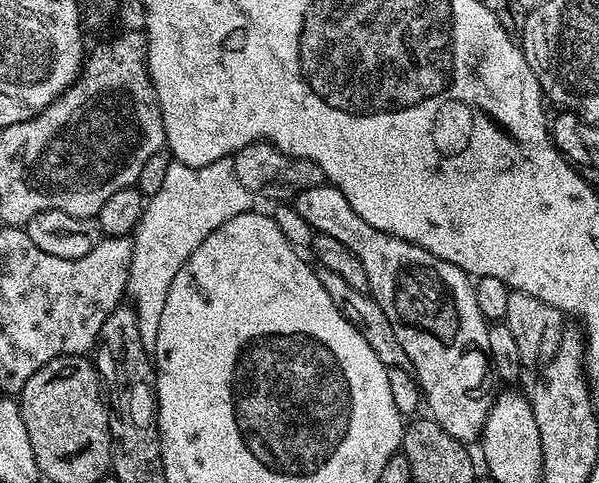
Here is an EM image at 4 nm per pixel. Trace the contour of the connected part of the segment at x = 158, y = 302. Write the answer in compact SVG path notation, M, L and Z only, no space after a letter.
M232 158L220 159L211 165L188 167L182 163L170 162L170 167L161 175L161 184L157 192L148 196L145 212L139 225L132 233L133 252L131 253L131 269L127 281L127 299L135 313L135 321L139 325L139 337L143 340L143 349L152 352L155 341L159 341L159 321L163 317L163 304L167 302L167 292L171 289L171 281L175 281L175 273L183 269L183 265L199 249L199 245L215 229L222 227L231 217L248 215L254 210L255 196L252 191L235 177Z

